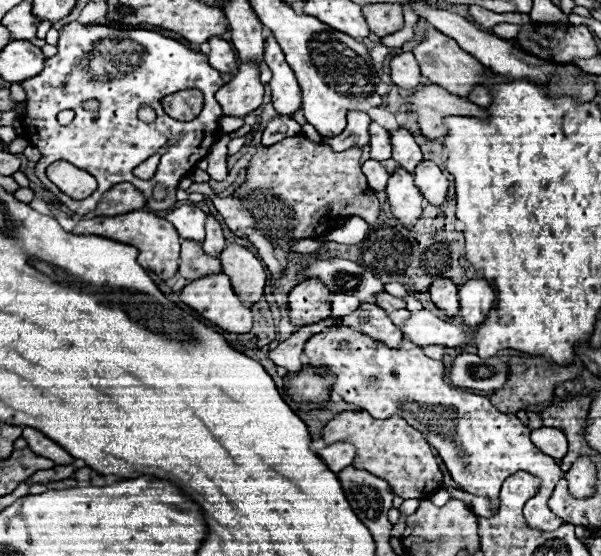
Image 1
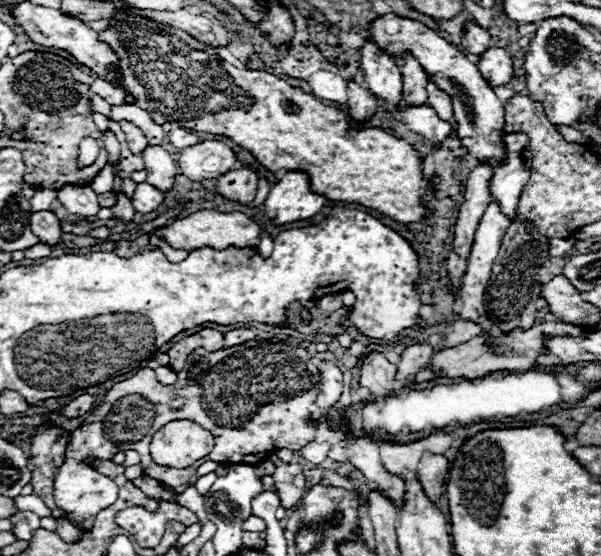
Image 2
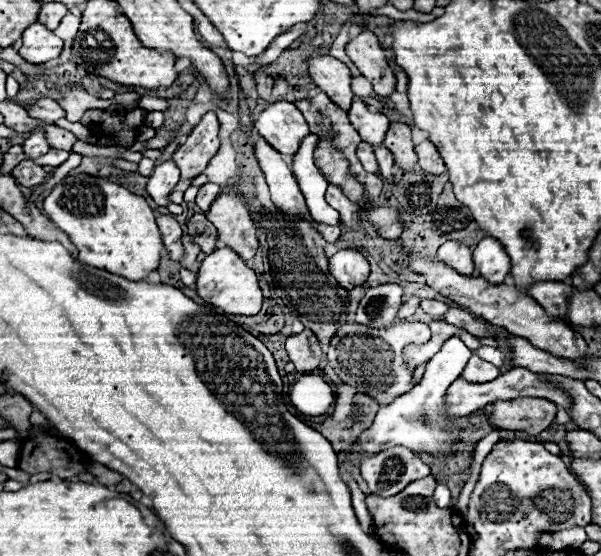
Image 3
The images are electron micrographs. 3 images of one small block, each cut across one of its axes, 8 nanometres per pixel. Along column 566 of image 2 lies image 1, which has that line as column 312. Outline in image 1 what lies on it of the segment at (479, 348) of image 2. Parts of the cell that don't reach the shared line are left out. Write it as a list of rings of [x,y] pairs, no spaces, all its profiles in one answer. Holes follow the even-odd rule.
[[[324,318],[320,322],[314,322],[314,324],[308,324],[308,326],[302,326],[298,332],[294,332],[288,340],[280,342],[278,348],[270,350],[270,360],[276,364],[276,366],[282,366],[286,368],[288,372],[300,372],[302,370],[302,362],[300,362],[300,356],[302,356],[302,350],[304,350],[304,344],[308,342],[308,338],[312,338],[312,334],[336,324],[338,320],[336,318]]]

